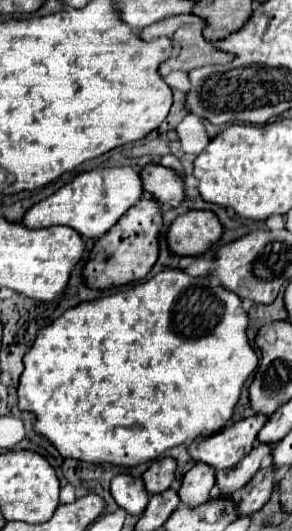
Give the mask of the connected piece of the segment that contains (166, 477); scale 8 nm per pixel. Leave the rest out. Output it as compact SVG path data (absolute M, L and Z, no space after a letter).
M170 456L156 460L156 462L142 474L144 484L146 484L146 490L148 490L150 494L166 490L166 488L172 484L172 480L174 480L176 466L178 466L176 460L170 458Z

